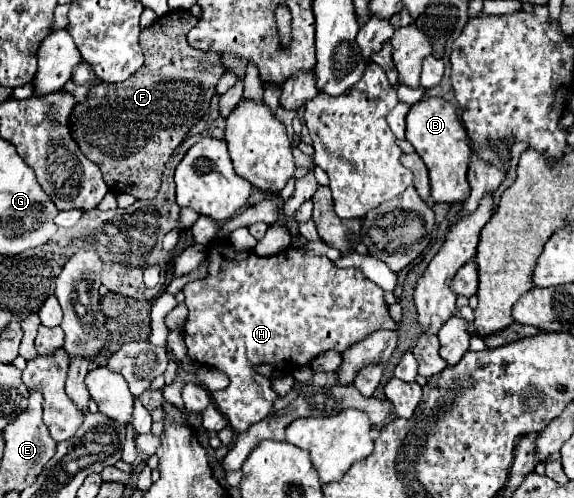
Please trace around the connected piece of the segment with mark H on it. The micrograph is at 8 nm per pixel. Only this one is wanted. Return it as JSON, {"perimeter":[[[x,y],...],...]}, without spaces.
{"perimeter":[[[227,241],[211,245],[207,261],[209,277],[183,287],[185,305],[189,309],[183,339],[191,359],[227,373],[231,381],[229,387],[225,391],[215,391],[211,397],[237,433],[247,431],[257,421],[265,419],[277,399],[277,393],[271,389],[271,381],[257,375],[257,365],[267,363],[279,371],[293,371],[295,367],[309,365],[323,351],[333,349],[343,353],[353,343],[369,337],[373,331],[395,331],[399,327],[389,317],[383,291],[357,267],[337,269],[327,257],[313,257],[293,247],[273,257],[255,257],[253,251],[235,251]]]}

